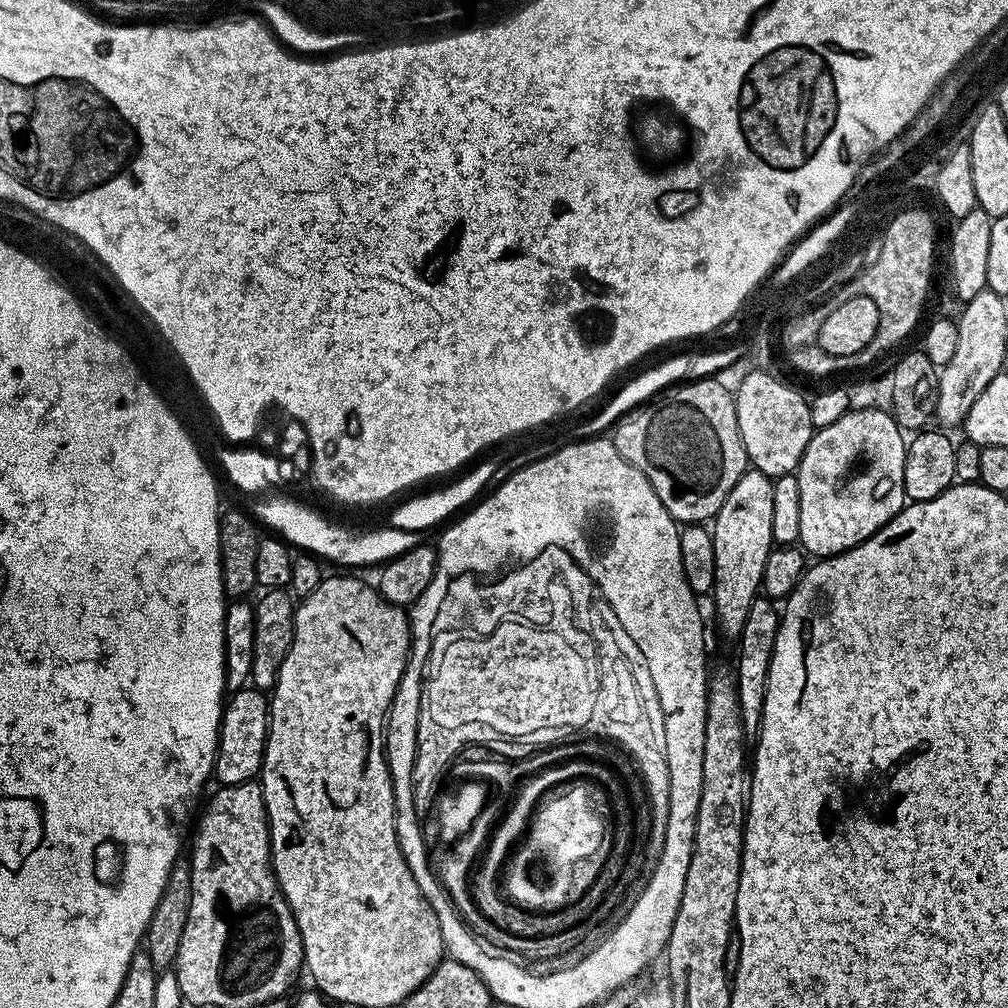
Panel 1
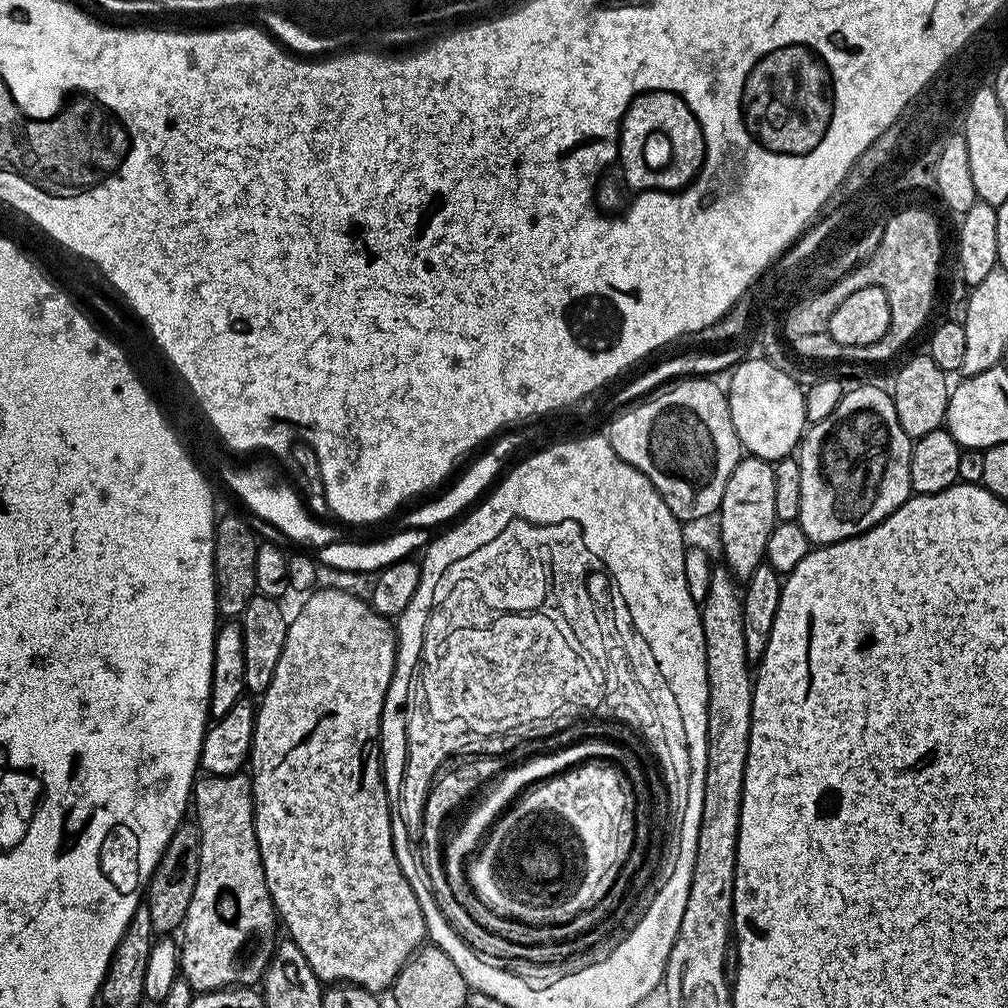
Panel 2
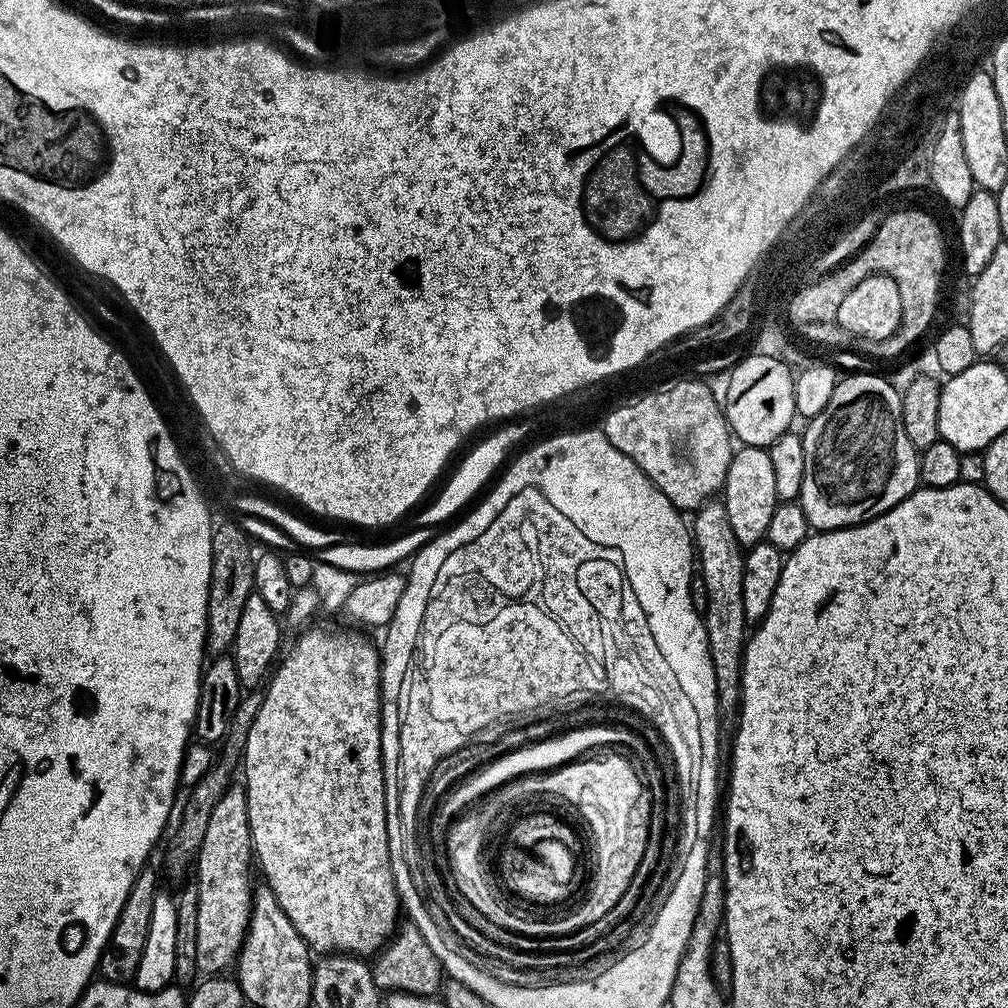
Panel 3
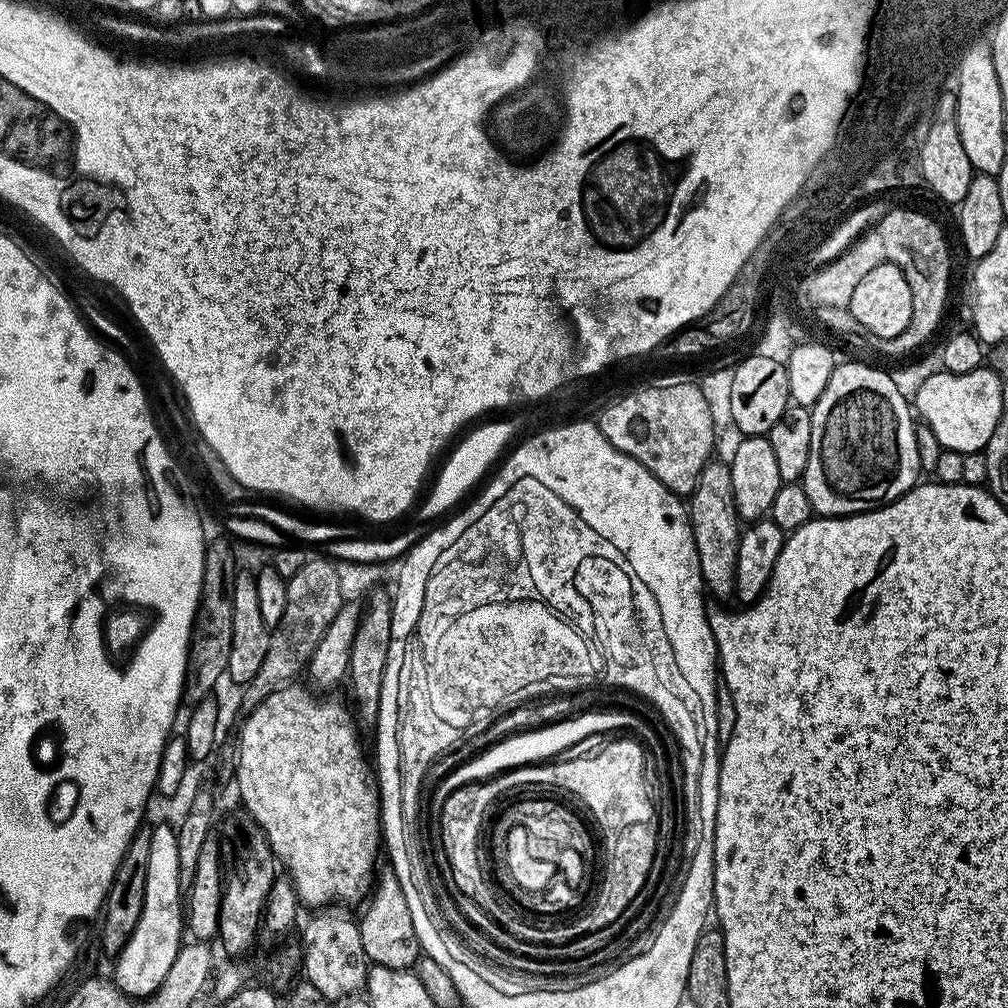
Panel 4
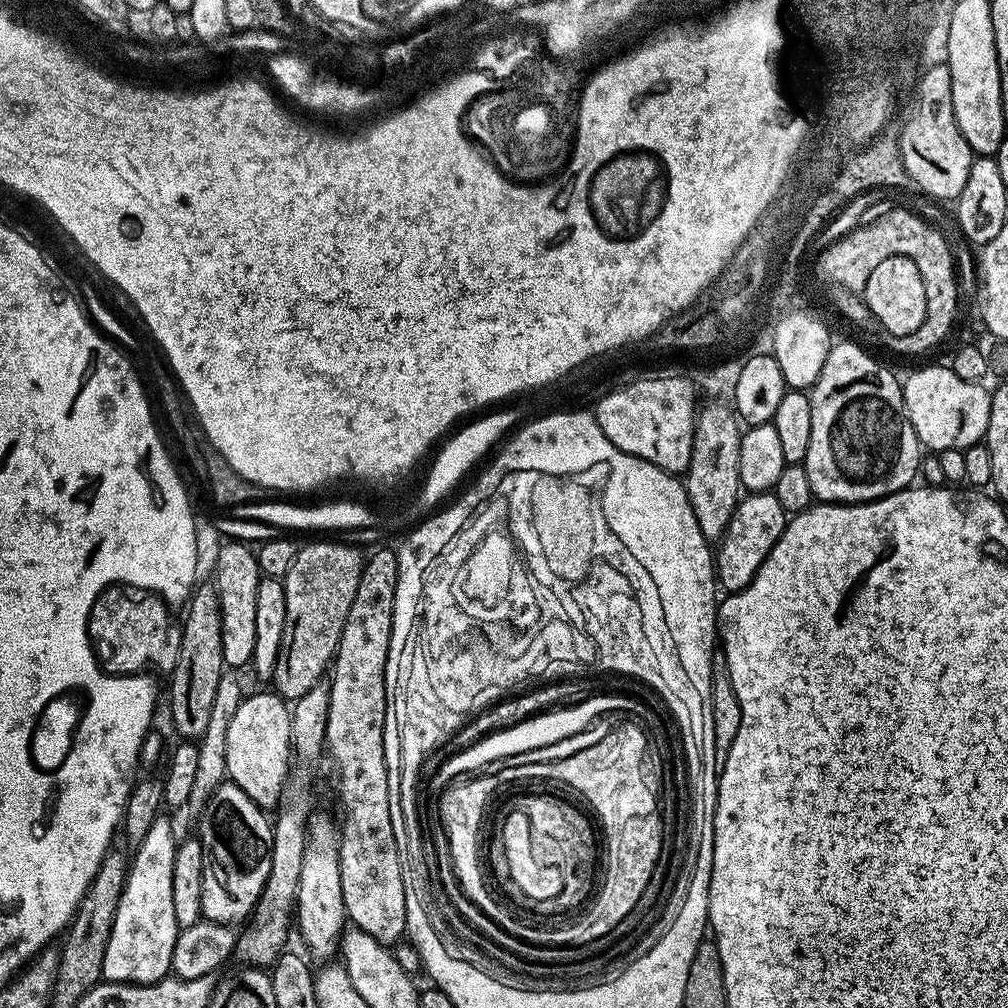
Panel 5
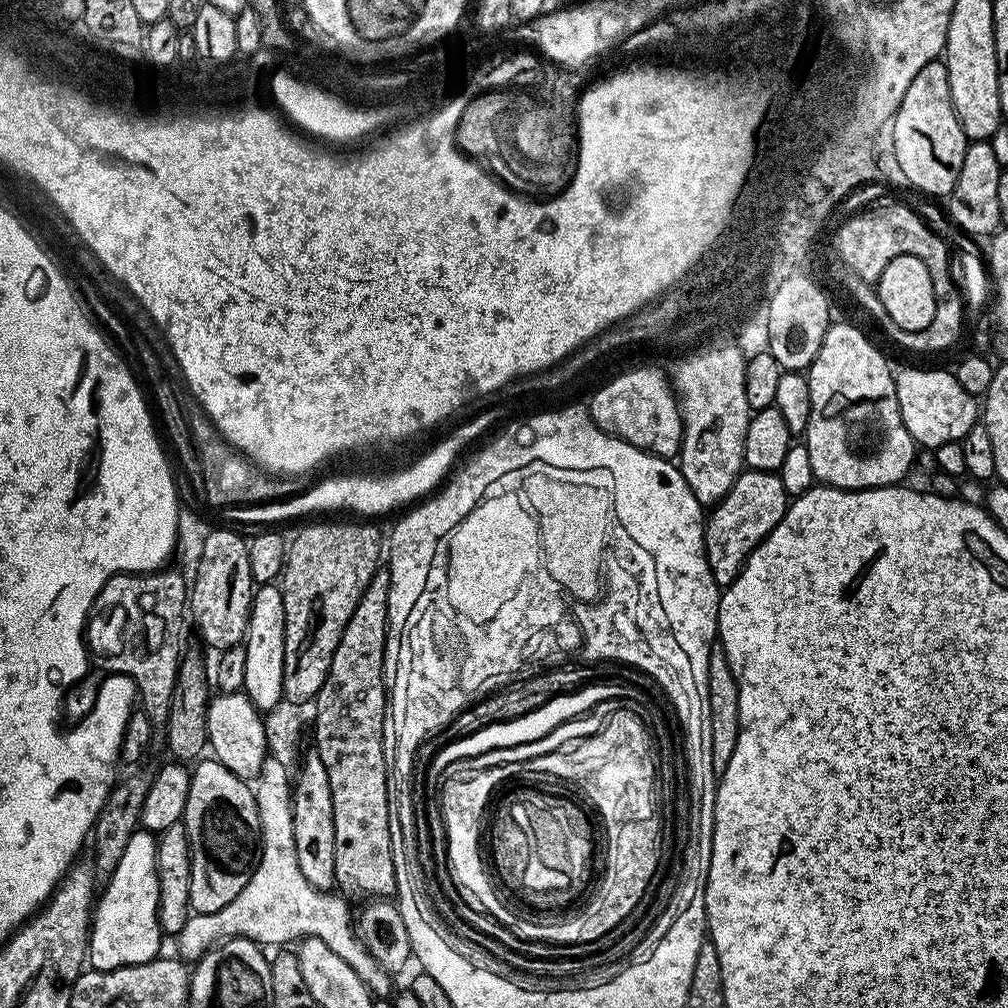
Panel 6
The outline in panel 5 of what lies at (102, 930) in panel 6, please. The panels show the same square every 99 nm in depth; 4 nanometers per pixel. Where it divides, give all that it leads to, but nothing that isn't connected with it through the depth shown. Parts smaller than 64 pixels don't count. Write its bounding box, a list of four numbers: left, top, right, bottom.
[102,816,181,984]

